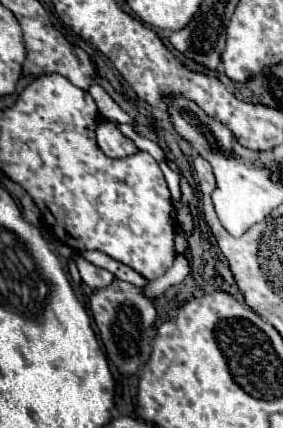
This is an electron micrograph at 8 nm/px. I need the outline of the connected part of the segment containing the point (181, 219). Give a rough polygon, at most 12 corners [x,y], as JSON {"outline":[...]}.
{"outline":[[183,203],[177,211],[179,229],[185,235],[193,231],[193,215]]}

